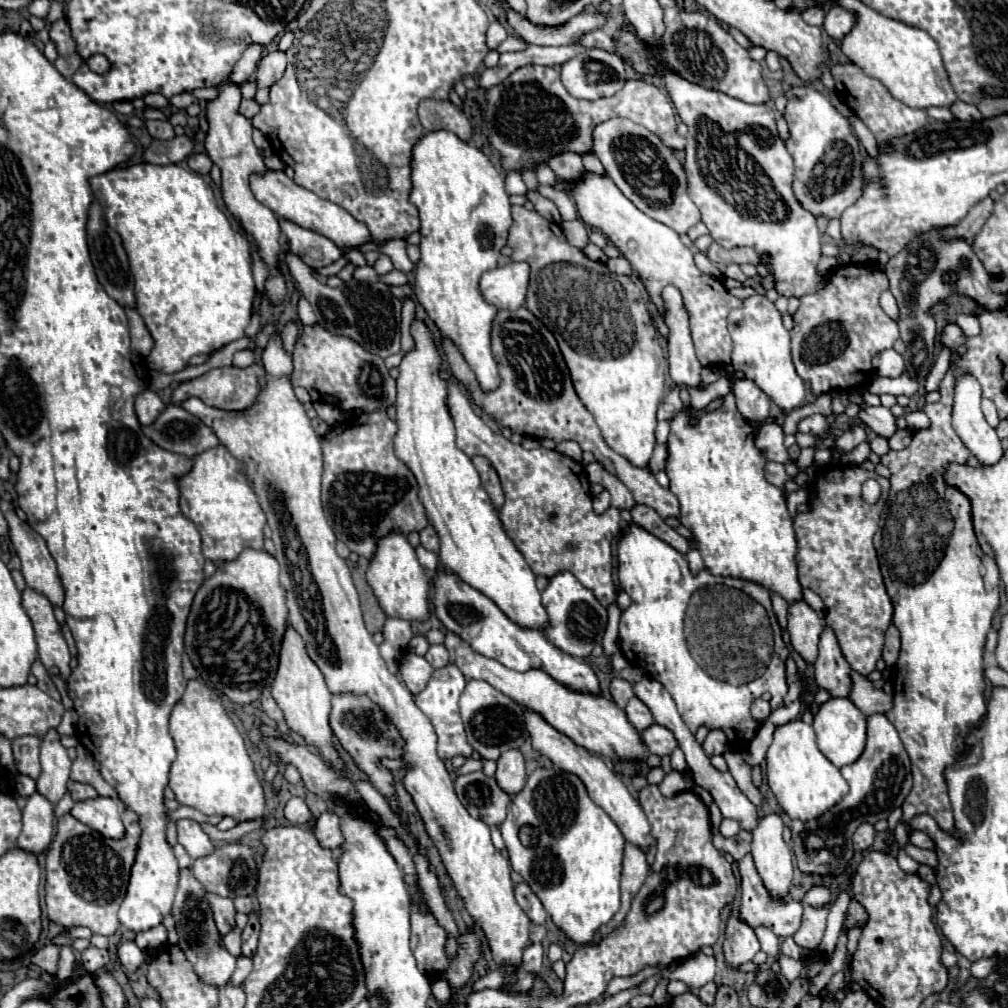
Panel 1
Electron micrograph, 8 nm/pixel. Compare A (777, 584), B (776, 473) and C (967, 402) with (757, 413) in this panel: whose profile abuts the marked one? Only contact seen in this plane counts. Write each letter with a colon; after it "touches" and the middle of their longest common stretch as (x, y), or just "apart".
A: touches (738, 409)
B: apart
C: apart

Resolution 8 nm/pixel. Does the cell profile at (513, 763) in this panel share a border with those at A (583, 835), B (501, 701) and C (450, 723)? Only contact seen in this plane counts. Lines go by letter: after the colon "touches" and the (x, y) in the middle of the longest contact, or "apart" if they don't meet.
A: touches (523, 786)
B: touches (505, 751)
C: apart

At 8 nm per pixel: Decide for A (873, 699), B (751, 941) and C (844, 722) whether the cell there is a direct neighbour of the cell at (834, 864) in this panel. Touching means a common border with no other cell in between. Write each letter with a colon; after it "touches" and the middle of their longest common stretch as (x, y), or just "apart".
A: touches (876, 713)
B: apart
C: touches (863, 748)

